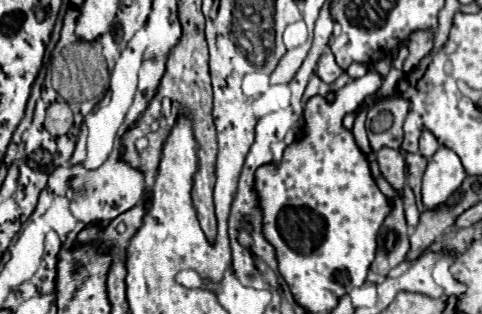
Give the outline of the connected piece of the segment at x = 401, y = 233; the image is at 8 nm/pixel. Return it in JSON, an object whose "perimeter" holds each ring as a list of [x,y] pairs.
{"perimeter":[[[378,177],[380,190],[394,200],[392,212],[386,216],[384,224],[380,226],[378,232],[378,248],[376,248],[376,260],[372,262],[372,272],[380,276],[388,276],[392,268],[404,262],[404,256],[410,248],[408,244],[408,230],[406,230],[406,218],[404,218],[404,208],[398,192],[384,180]]]}

